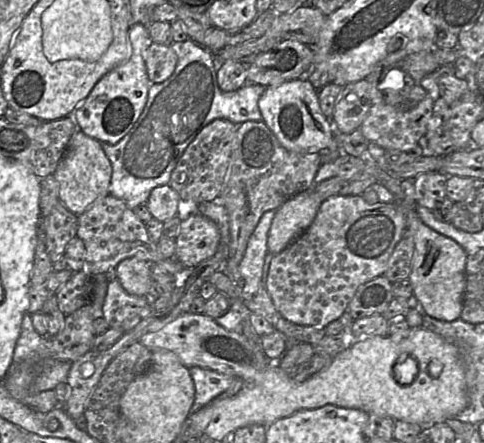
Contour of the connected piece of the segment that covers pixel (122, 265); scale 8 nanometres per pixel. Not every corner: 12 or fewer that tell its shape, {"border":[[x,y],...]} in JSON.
{"border":[[135,257],[116,266],[116,279],[129,294],[154,289],[151,262]]}

